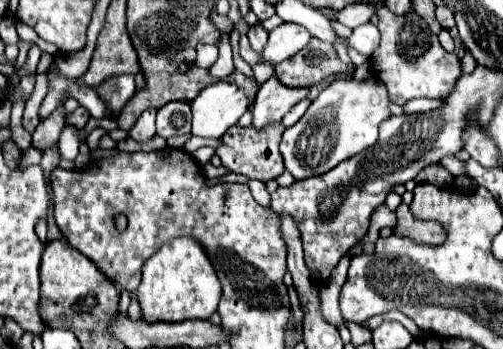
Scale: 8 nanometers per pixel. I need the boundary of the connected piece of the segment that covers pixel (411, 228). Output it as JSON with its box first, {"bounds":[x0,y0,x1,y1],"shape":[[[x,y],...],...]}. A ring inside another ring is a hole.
{"bounds":[393,202,445,246],"shape":[[[405,202],[399,204],[395,214],[397,214],[397,226],[393,232],[397,236],[411,238],[419,244],[431,244],[431,246],[439,246],[445,242],[445,228],[441,228],[439,222],[423,222],[419,218],[413,218]]]}

